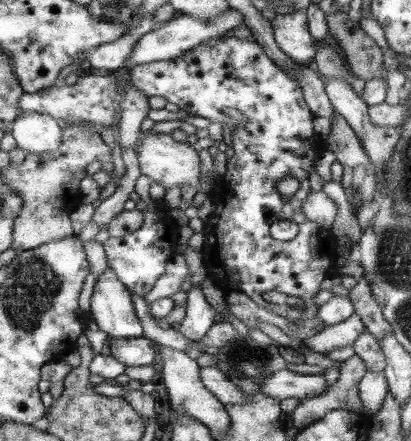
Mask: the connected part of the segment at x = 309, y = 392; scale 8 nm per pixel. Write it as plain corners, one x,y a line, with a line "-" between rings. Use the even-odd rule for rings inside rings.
282,369
260,381
262,395
274,399
308,399
323,395
330,389
324,375
300,375

